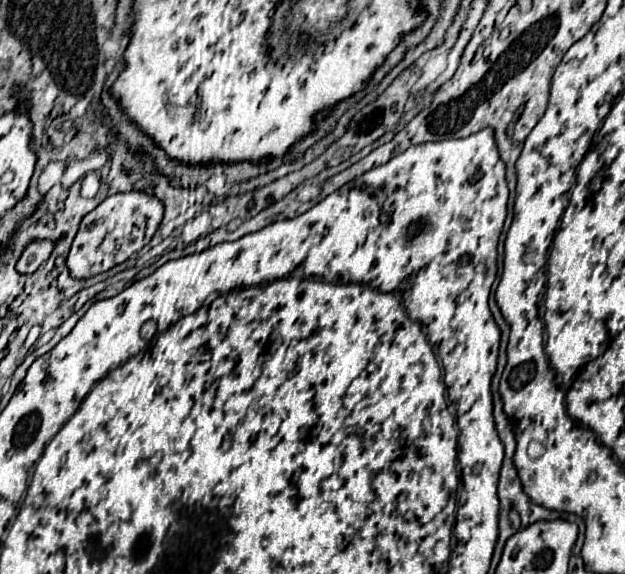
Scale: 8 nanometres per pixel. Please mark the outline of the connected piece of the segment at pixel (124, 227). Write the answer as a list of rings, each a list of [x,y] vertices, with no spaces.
[[[129,191],[107,197],[101,205],[97,205],[91,213],[87,213],[79,225],[77,237],[73,239],[71,251],[67,255],[67,267],[71,277],[75,279],[93,277],[127,261],[135,251],[143,249],[151,241],[153,233],[161,223],[161,217],[163,203],[153,195]]]

